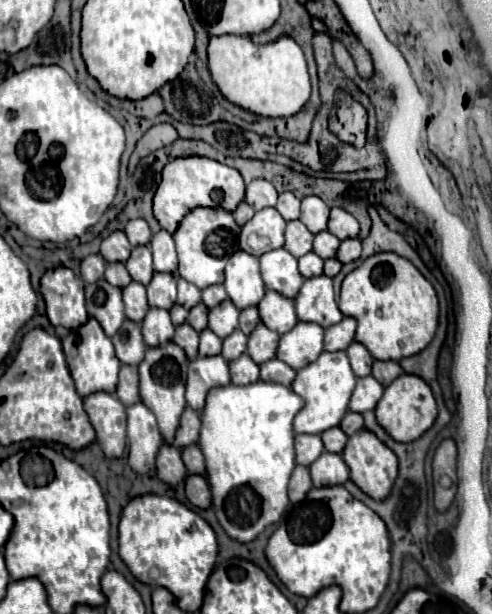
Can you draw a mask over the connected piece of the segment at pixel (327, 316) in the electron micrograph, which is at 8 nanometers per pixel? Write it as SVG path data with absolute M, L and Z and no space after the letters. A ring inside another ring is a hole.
M324 274L306 278L294 302L296 302L296 316L300 322L314 322L320 324L322 328L328 328L344 318L344 314L336 304L332 278Z

